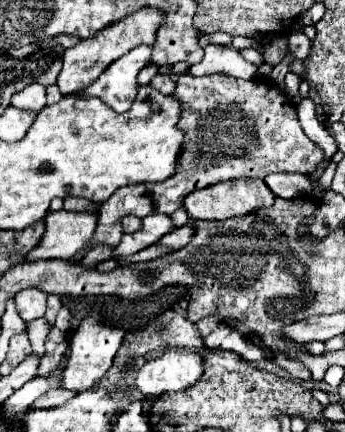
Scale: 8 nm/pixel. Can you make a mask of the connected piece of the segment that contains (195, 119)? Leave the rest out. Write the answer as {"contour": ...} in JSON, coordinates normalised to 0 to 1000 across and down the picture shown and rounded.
{"contour":[[[525,171],[507,222],[525,227],[530,269],[519,292],[536,306],[536,352],[525,356],[513,398],[478,421],[345,435],[287,477],[293,509],[264,565],[223,583],[200,606],[229,606],[281,565],[339,569],[357,546],[357,532],[345,528],[357,500],[391,495],[420,505],[455,491],[501,495],[530,477],[536,454],[559,440],[606,435],[658,417],[768,412],[791,398],[901,403],[936,370],[930,343],[901,329],[867,292],[861,250],[843,245],[843,231],[814,218],[791,190],[762,181],[716,190],[658,171],[606,171],[583,181]]]}

